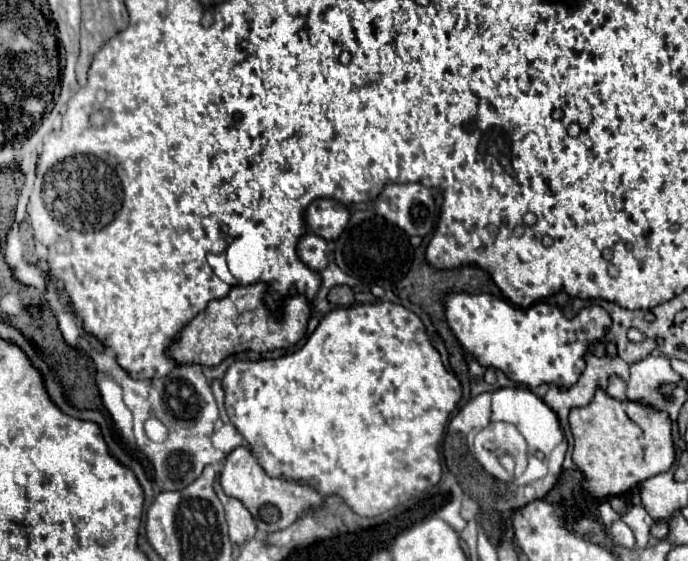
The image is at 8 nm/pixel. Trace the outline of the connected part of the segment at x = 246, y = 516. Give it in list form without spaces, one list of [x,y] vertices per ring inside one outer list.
[[[215,479],[213,487],[215,487],[215,493],[217,493],[219,501],[225,507],[225,517],[227,517],[227,523],[229,523],[229,537],[231,537],[231,541],[233,543],[245,543],[257,531],[257,525],[255,525],[249,509],[239,499],[225,495],[219,479]]]

